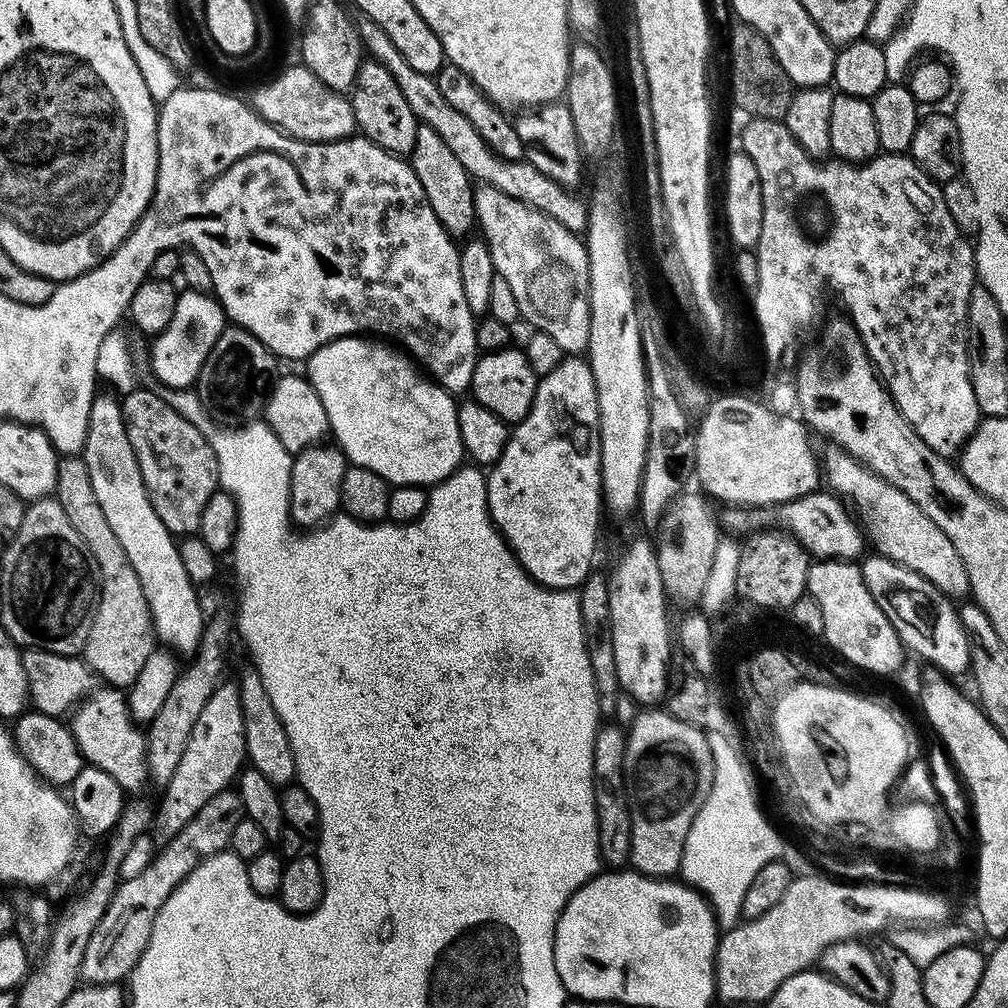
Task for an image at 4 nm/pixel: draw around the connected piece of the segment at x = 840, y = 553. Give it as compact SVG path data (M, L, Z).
M817 490L811 495L779 505L779 527L791 532L797 542L813 557L822 560L855 561L856 555L866 548L866 537L853 513L849 509L848 513L844 507L846 504L841 497L828 490Z

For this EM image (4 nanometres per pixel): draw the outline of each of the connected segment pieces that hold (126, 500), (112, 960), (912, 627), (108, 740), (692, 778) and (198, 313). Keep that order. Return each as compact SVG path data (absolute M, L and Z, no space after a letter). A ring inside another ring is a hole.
M97 394L92 399L82 453L88 481L98 506L102 506L102 514L106 514L106 523L110 525L110 530L114 530L122 550L126 550L126 558L130 566L134 566L138 582L142 582L142 594L146 594L157 641L173 653L188 658L200 645L206 623L206 615L196 597L198 588L190 582L186 569L182 567L179 543L172 532L166 530L162 518L154 514L154 506L142 482L142 470L138 470L138 458L134 458L130 438L126 438L120 400L115 395L109 395Z
M225 790L214 794L214 798L174 834L172 841L159 849L152 864L146 866L138 878L119 881L106 914L102 914L94 934L90 934L86 954L82 954L80 975L88 984L120 984L131 977L150 942L154 918L158 918L158 910L162 910L166 898L170 898L172 891L206 858L219 856L227 849L238 822L245 819L239 792Z
M872 554L868 561L863 561L860 564L860 573L870 594L874 594L874 602L878 602L878 606L882 606L882 614L886 614L886 618L890 618L890 626L894 626L898 638L911 655L913 652L914 655L921 656L926 663L936 667L933 669L939 670L949 678L957 678L956 676L962 675L963 672L965 675L969 671L968 635L960 621L957 605L949 597L941 594L930 582L926 582L926 578L922 578L922 574L914 574L914 570L887 560L885 556L879 554Z
M111 686L99 687L77 704L70 716L70 727L74 742L78 742L80 753L91 767L106 770L125 794L140 794L144 783L149 783L148 742L141 725L128 709L127 695Z
M656 706L649 707L647 710L637 711L631 727L627 729L626 750L624 751L624 790L628 798L628 809L630 810L630 818L632 819L632 858L631 867L635 871L640 872L643 876L655 876L657 878L672 878L681 871L684 863L684 847L686 846L686 838L690 834L690 826L694 822L694 818L698 814L698 810L702 810L702 806L706 802L706 798L712 789L714 782L714 762L710 754L710 742L706 735L705 729L695 728L688 722L679 721L667 710L661 710Z
M192 289L181 291L176 298L170 324L157 335L151 344L150 362L155 376L170 390L189 389L199 376L214 343L224 333L228 319L216 297Z

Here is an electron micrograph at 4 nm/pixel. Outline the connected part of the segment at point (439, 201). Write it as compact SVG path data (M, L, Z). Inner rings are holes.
M422 123L418 126L418 134L414 134L414 150L410 163L418 182L422 182L422 190L426 190L426 202L430 202L430 210L434 210L438 222L442 222L449 236L471 237L477 227L474 181L466 166L458 162L456 155L447 148L446 142L437 132L430 130L430 126Z

